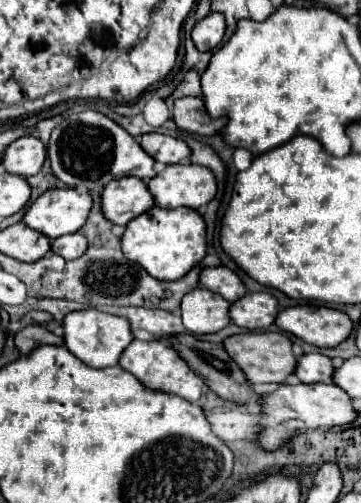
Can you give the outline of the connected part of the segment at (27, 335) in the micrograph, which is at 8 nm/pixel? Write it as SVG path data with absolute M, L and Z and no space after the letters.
M32 324L32 326L26 326L22 328L18 334L16 334L16 348L22 352L22 354L30 354L34 348L42 346L42 344L56 344L56 346L62 346L64 340L56 334L52 334L48 328L44 326L38 326L38 324Z

